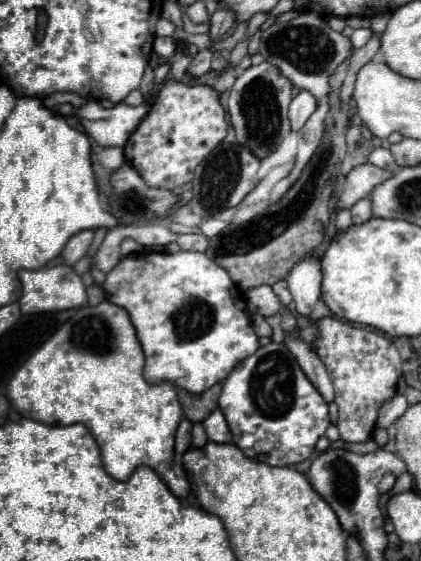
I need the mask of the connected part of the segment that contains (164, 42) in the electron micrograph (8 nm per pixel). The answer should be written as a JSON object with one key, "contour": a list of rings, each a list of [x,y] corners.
{"contour":[[[156,37],[154,41],[154,51],[162,57],[172,57],[174,55],[174,43],[170,37]]]}

